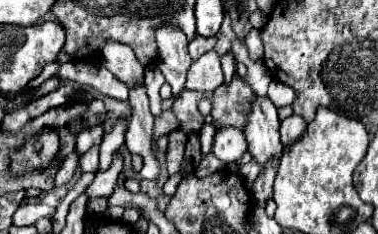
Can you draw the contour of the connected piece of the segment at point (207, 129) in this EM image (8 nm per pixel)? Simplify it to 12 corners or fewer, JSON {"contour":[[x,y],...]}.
{"contour":[[205,123],[199,132],[201,153],[211,151],[216,127]]}

